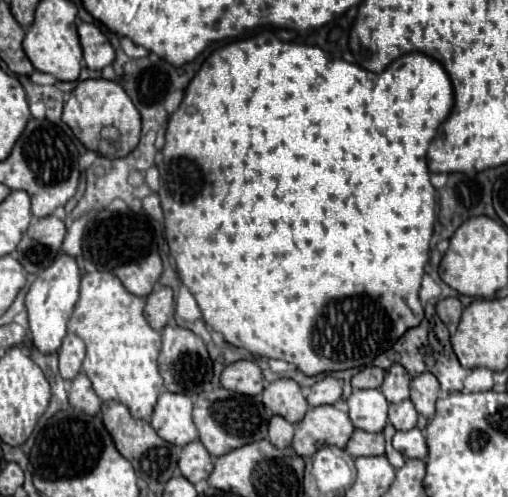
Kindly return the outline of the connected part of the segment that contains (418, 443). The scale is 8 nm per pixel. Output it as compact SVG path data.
M412 428L412 430L406 430L406 432L396 432L392 444L406 458L426 458L428 456L426 438L420 432L420 428Z

